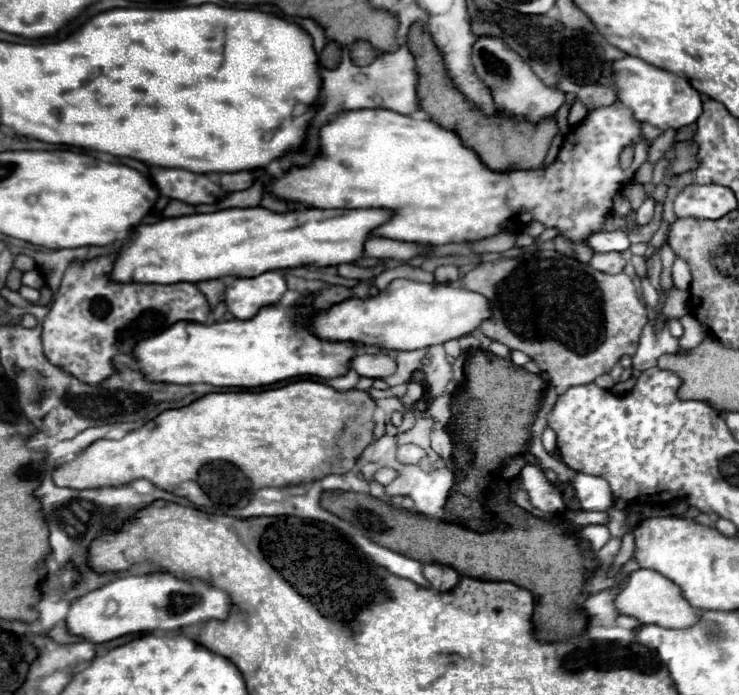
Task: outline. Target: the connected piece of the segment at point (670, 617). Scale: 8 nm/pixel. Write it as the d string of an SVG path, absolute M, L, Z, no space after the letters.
M644 568L630 574L628 582L622 586L616 598L616 608L626 616L638 618L642 624L656 624L662 628L690 628L692 624L696 624L696 620L700 620L702 612L698 608L692 608L688 600L684 600L680 588L676 588L672 580L654 570L644 570Z

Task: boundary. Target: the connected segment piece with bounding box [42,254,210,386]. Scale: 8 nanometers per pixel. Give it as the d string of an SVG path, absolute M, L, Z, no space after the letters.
M98 256L92 260L74 260L68 270L64 272L60 290L42 322L42 350L48 362L58 366L60 370L72 374L84 384L96 386L104 382L108 376L116 374L114 370L114 356L130 356L130 350L144 338L150 338L158 332L158 312L160 312L160 332L170 328L180 320L190 322L206 322L210 304L206 296L198 290L192 282L178 282L178 284L138 284L138 282L114 282L110 278L110 266L114 266L116 256Z

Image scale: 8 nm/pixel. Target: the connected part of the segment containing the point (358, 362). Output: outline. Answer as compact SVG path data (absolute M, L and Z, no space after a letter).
M358 354L352 360L352 370L368 378L388 378L396 372L396 360L388 354Z

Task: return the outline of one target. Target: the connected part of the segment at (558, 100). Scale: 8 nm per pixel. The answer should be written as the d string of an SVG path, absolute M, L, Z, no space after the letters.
M480 36L474 44L472 62L476 68L476 74L482 78L482 82L490 88L494 104L500 112L506 114L524 114L528 120L538 122L542 118L554 116L558 108L564 104L564 92L558 88L548 88L534 72L504 44L504 40L496 40L496 36Z

